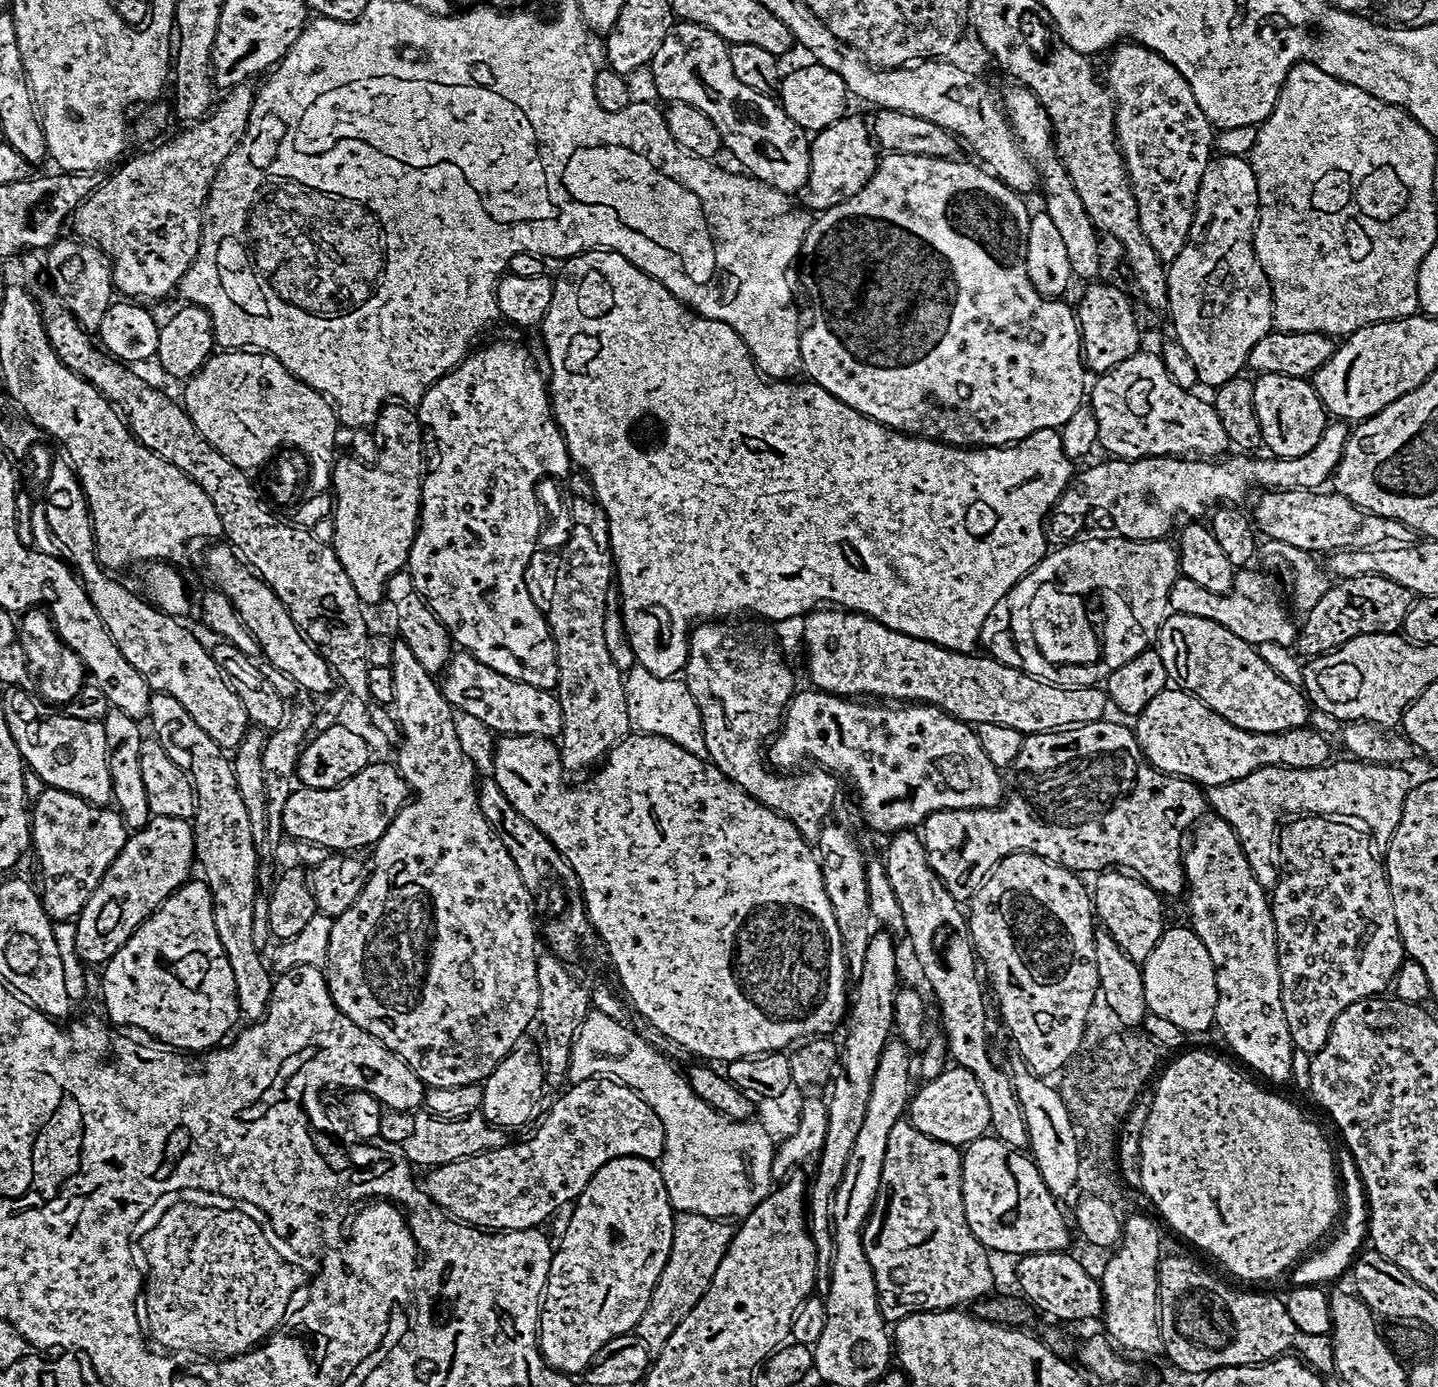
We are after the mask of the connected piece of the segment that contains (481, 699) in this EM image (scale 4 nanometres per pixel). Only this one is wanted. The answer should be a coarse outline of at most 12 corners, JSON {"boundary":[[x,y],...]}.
{"boundary":[[463,650],[444,697],[496,734],[559,737],[555,691],[506,678]]}

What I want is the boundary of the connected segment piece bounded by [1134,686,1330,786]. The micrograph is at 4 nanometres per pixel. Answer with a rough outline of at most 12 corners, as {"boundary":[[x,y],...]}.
{"boundary":[[1180,686],[1135,717],[1145,760],[1201,786],[1320,768],[1312,726],[1242,730]]}

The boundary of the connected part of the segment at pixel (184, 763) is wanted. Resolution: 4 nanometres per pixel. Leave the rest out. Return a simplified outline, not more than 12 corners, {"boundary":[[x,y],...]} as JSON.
{"boundary":[[152,692],[151,735],[188,774],[195,863],[255,1022],[273,973],[254,948],[258,846],[232,761],[178,698]]}

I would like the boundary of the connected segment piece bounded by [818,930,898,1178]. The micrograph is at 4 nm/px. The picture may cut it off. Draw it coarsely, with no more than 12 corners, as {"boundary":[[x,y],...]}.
{"boundary":[[873,931],[826,1100],[820,1172],[840,1178],[894,1032],[896,944]]}

